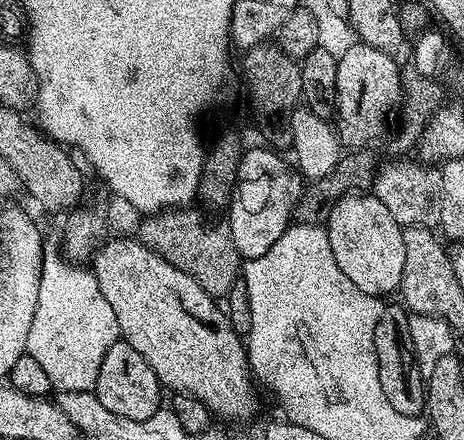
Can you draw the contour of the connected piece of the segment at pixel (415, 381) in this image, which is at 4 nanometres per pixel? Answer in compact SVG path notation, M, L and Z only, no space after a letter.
M385 305L378 316L378 324L374 324L374 352L378 356L378 380L382 380L382 392L386 392L386 400L398 408L398 412L406 412L406 416L420 416L426 410L426 378L421 374L416 363L416 353L412 351L410 340L410 314L403 305Z

